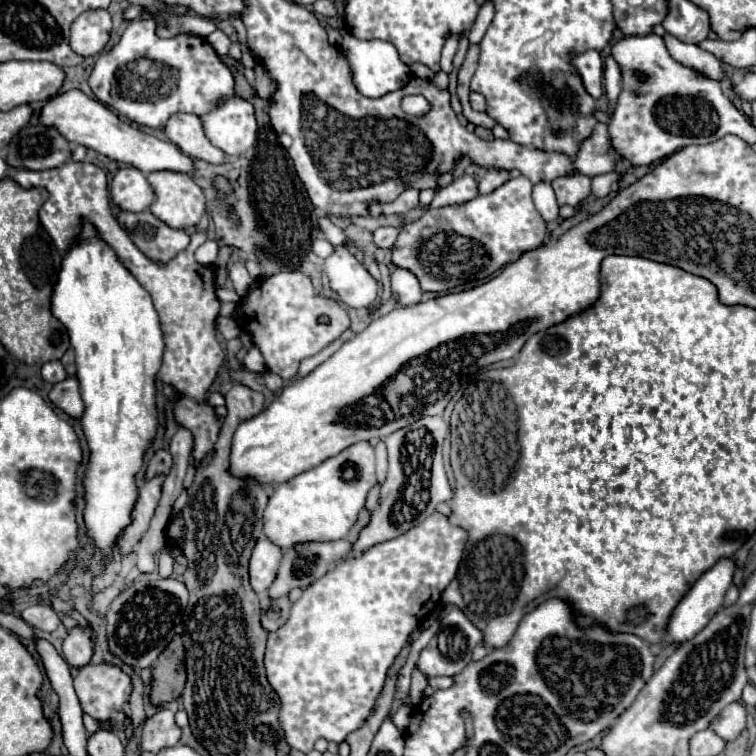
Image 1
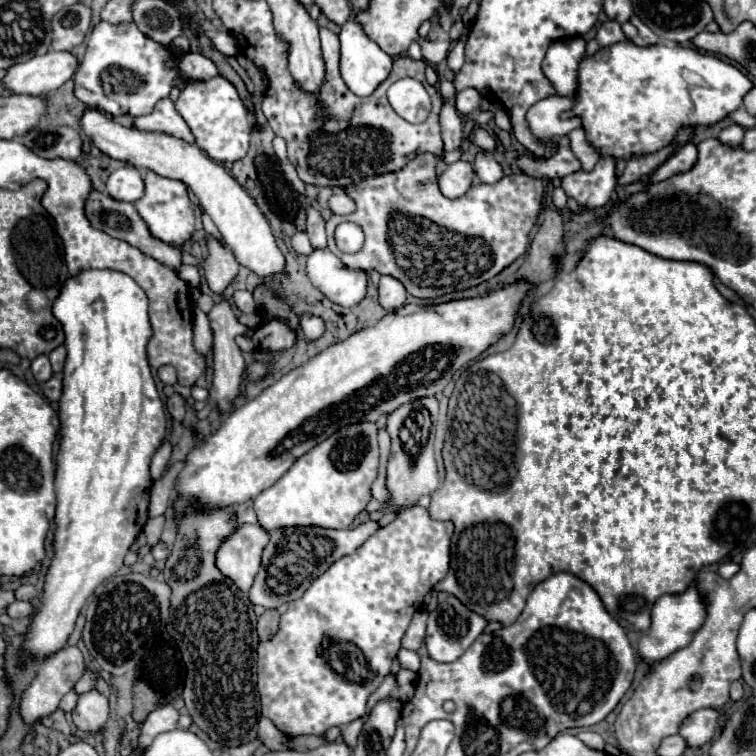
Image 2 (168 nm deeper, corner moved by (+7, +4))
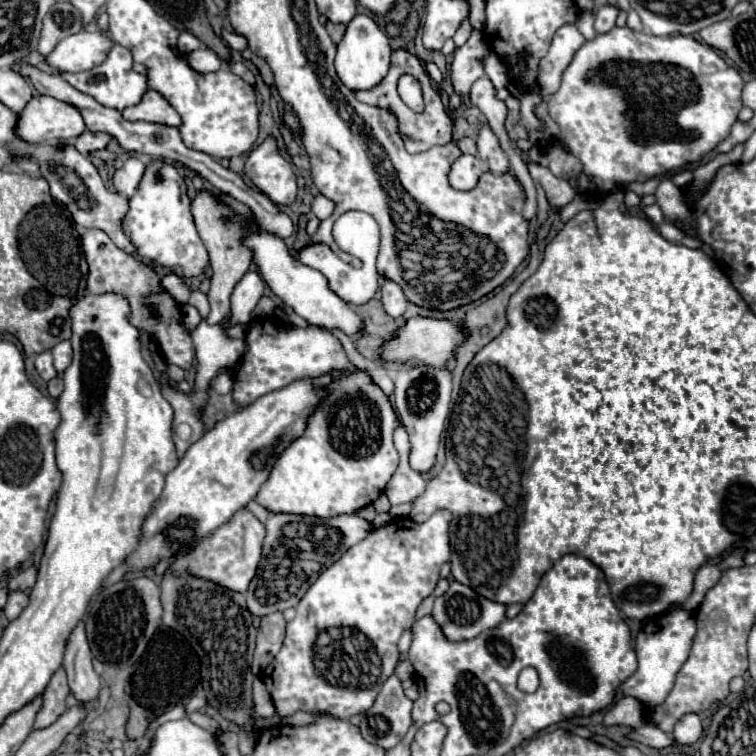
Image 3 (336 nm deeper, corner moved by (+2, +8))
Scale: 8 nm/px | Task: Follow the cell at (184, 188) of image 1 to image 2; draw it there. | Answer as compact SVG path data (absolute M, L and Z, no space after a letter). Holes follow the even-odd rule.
M152 171L146 173L144 185L146 185L146 193L142 199L136 201L136 209L138 209L140 217L148 223L152 235L160 237L162 241L174 243L174 245L186 243L194 233L194 211L192 211L192 203L190 203L186 185L182 181L160 177Z

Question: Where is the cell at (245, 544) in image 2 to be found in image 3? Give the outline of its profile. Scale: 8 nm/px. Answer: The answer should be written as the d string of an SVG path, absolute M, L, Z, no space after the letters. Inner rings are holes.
M241 509L241 513L237 513L237 517L233 517L233 521L229 521L229 525L223 525L221 529L217 529L217 533L211 533L209 537L205 537L205 541L201 541L201 545L197 545L197 549L193 549L193 553L189 553L185 557L177 557L169 569L175 575L187 573L187 575L217 583L225 589L245 593L245 589L249 587L249 581L255 577L257 565L261 559L263 537L265 537L263 523L247 509Z

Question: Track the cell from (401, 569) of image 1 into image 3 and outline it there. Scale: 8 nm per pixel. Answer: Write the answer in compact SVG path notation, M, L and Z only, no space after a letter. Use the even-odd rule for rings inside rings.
M441 509L429 521L415 523L411 519L397 519L353 545L339 561L325 569L319 579L309 587L299 605L297 615L287 623L287 635L281 651L271 663L271 699L281 717L295 711L307 713L333 713L335 717L349 719L355 713L365 713L373 705L381 685L393 675L399 661L397 641L405 629L415 623L417 607L427 599L439 581L439 569L449 561L449 521L451 513Z

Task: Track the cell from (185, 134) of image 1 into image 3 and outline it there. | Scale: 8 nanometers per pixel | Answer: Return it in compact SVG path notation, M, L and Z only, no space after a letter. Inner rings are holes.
M147 91L137 105L127 107L123 111L123 117L127 121L149 121L149 123L163 123L173 127L181 125L179 113L157 91Z

